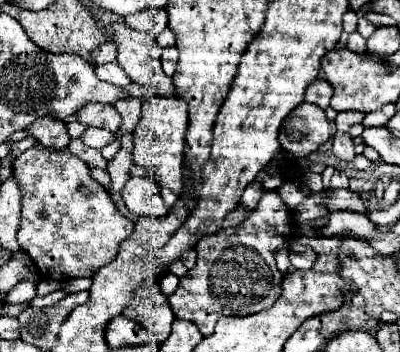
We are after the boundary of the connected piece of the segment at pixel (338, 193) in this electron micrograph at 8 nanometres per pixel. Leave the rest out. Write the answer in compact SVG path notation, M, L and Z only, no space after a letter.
M325 189L325 197L327 201L323 201L323 205L327 207L329 213L337 209L347 209L347 211L357 211L367 217L367 209L363 205L361 195L353 193L351 189Z

